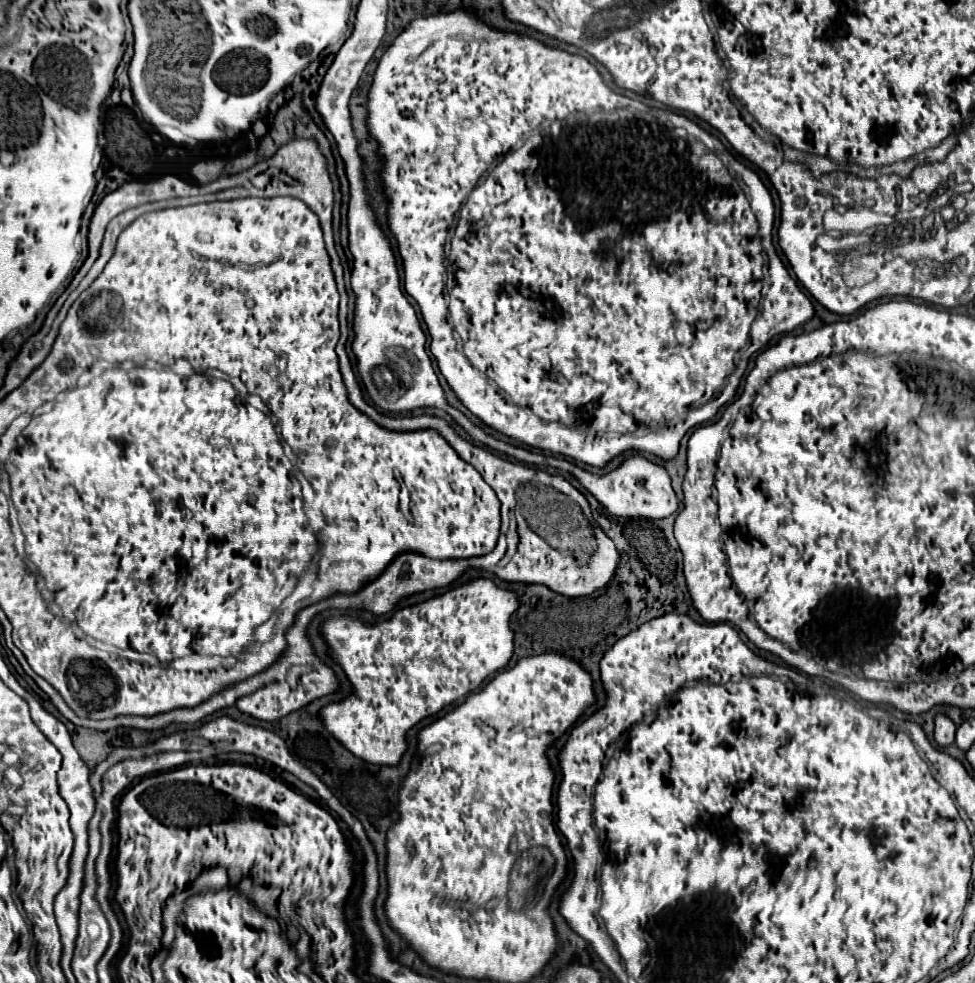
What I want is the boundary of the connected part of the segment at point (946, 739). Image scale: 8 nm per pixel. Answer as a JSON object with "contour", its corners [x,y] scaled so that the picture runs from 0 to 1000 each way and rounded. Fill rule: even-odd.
{"contour":[[[961,727],[961,731],[959,731],[959,746],[957,748],[959,748],[961,758],[965,758],[965,760],[975,758],[977,752],[979,752],[979,738],[977,738],[977,733],[973,729],[969,729],[969,727]]]}

